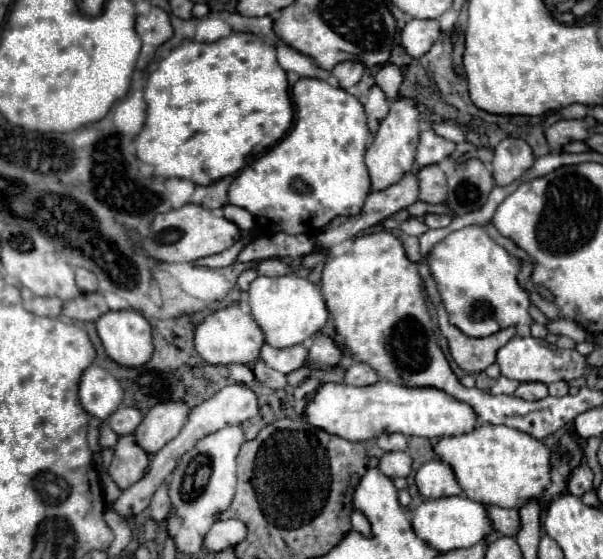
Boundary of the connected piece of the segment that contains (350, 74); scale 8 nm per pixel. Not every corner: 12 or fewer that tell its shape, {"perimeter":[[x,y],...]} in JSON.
{"perimeter":[[359,62],[337,64],[331,74],[341,88],[351,88],[361,80]]}

